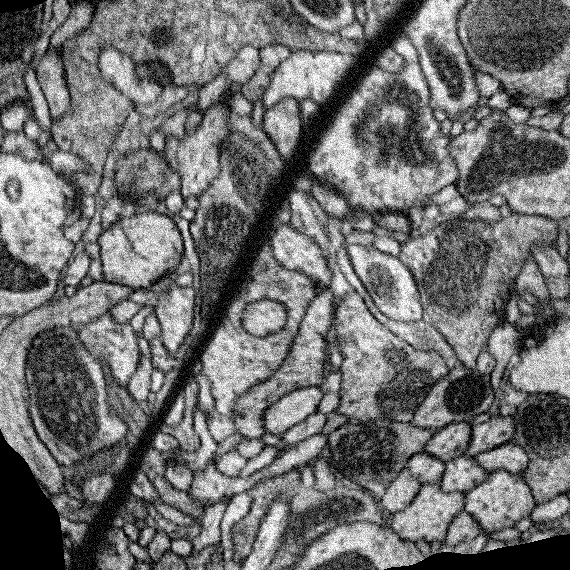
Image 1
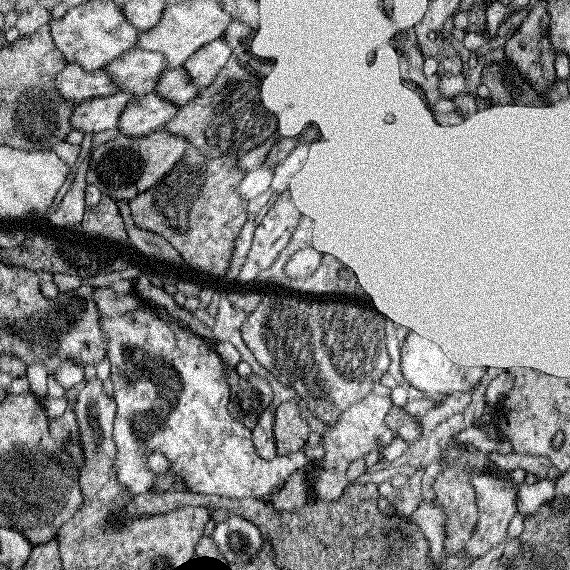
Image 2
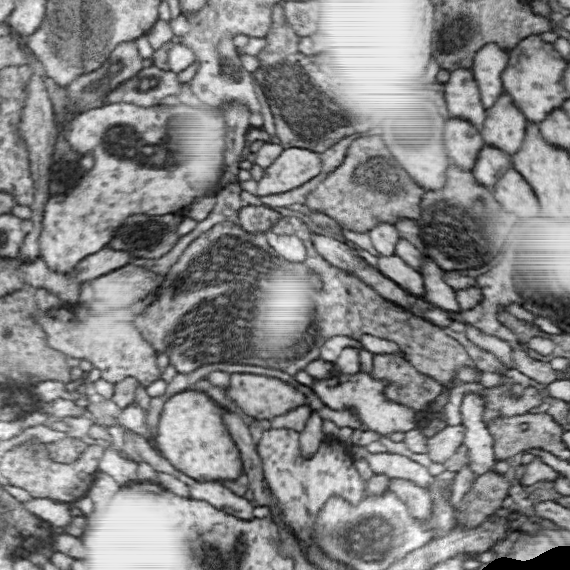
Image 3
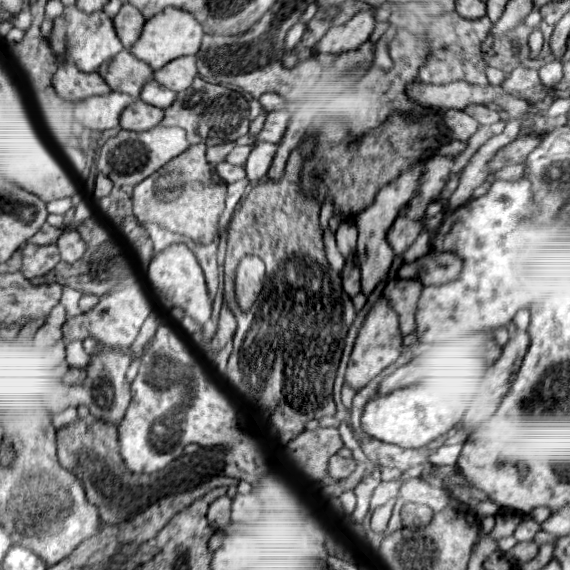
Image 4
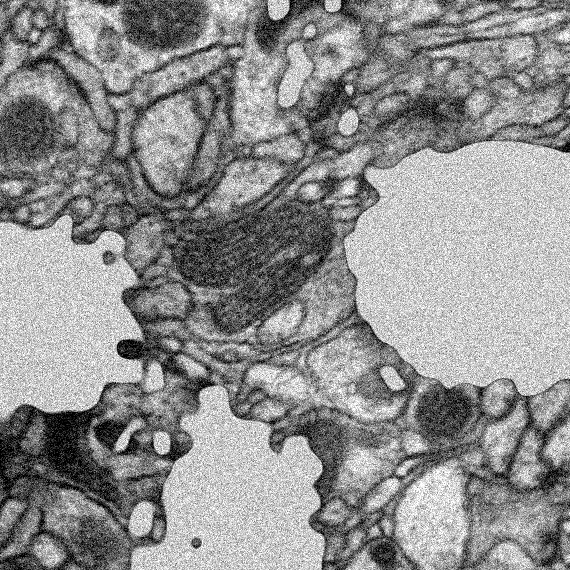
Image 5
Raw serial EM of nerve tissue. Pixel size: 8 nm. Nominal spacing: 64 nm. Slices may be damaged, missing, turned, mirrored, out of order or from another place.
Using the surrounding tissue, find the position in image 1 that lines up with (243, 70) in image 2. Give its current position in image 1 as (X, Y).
(364, 486)

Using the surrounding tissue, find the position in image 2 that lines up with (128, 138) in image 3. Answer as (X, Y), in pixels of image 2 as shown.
(147, 423)

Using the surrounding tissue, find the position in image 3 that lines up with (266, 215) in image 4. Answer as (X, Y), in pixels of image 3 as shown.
(341, 268)

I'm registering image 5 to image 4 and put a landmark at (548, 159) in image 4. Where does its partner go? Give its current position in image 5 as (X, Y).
(382, 14)

